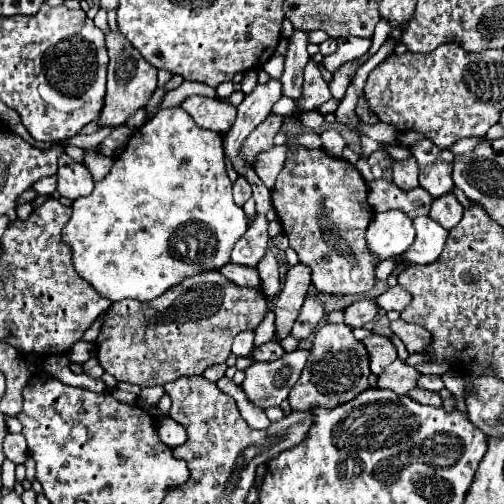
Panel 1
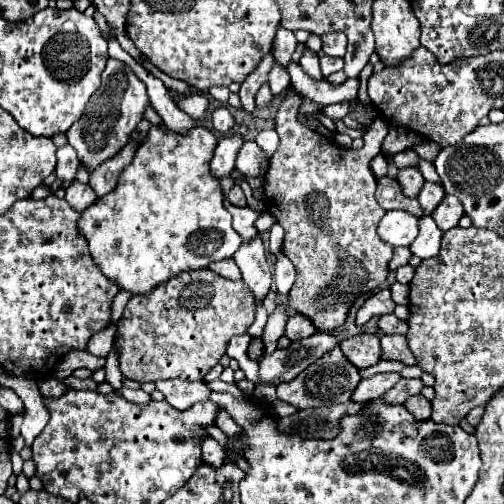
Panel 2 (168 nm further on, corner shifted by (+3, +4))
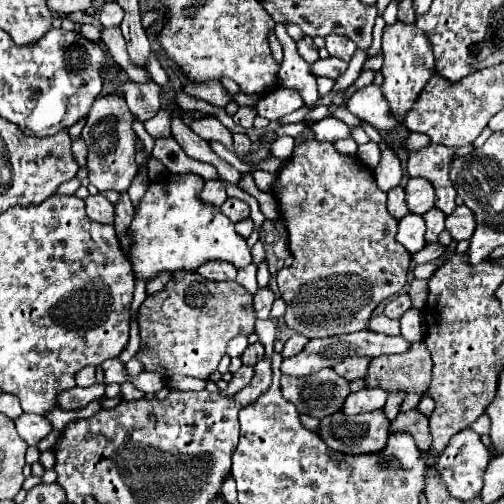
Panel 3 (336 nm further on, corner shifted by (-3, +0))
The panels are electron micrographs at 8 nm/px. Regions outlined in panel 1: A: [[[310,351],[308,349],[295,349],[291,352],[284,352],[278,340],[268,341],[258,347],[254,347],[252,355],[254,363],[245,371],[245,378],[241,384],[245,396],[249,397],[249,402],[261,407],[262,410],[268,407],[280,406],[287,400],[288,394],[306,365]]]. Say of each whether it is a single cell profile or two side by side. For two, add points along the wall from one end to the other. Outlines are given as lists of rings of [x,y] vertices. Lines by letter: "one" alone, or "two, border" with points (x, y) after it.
A: two, border (284, 354), (274, 360), (256, 362)

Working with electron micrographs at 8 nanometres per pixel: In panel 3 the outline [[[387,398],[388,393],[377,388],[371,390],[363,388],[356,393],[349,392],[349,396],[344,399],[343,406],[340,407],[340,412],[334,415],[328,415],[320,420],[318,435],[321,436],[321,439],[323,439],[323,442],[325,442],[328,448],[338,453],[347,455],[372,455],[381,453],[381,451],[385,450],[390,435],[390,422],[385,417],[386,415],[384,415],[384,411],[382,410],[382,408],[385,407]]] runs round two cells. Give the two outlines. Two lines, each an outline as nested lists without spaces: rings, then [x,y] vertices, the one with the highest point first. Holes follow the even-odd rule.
[[[360,389],[356,393],[349,392],[349,396],[344,399],[343,406],[340,407],[340,414],[360,415],[370,413],[385,407],[388,393],[380,389],[366,390]]]
[[[378,409],[360,415],[340,412],[320,420],[318,435],[328,448],[347,455],[372,455],[385,450],[390,422]]]

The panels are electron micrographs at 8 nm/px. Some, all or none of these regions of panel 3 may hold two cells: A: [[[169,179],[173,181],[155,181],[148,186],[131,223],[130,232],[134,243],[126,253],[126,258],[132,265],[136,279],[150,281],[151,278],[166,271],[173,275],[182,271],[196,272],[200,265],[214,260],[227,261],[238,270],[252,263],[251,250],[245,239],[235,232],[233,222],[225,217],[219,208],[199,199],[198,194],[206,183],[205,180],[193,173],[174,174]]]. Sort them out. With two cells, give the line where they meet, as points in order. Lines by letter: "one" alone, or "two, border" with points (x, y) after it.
A: one

